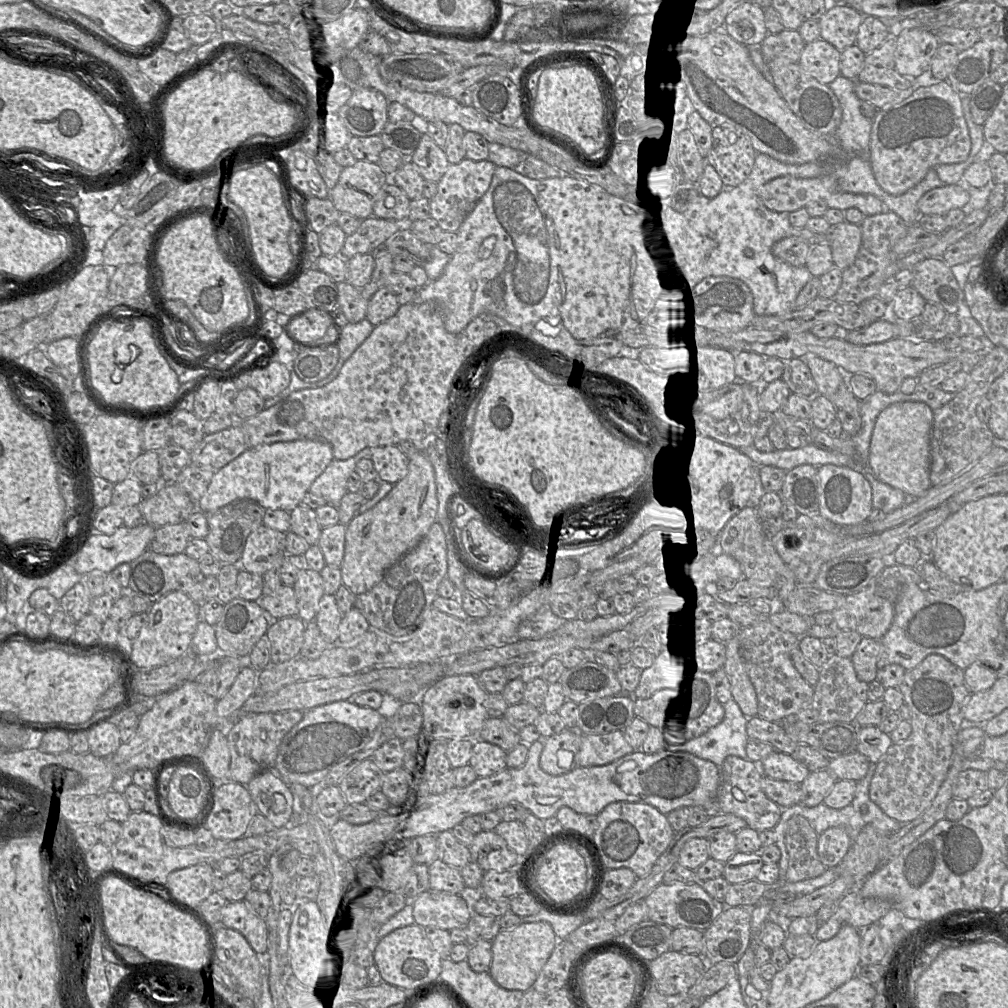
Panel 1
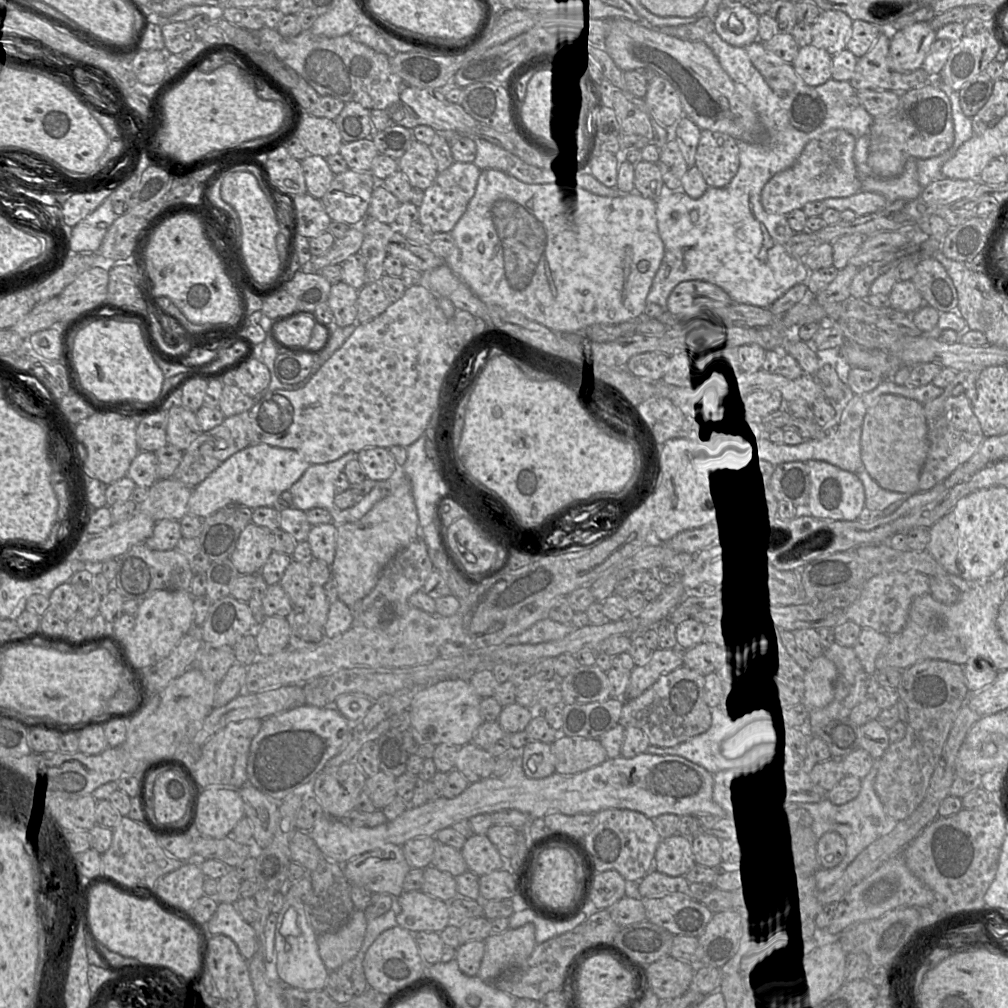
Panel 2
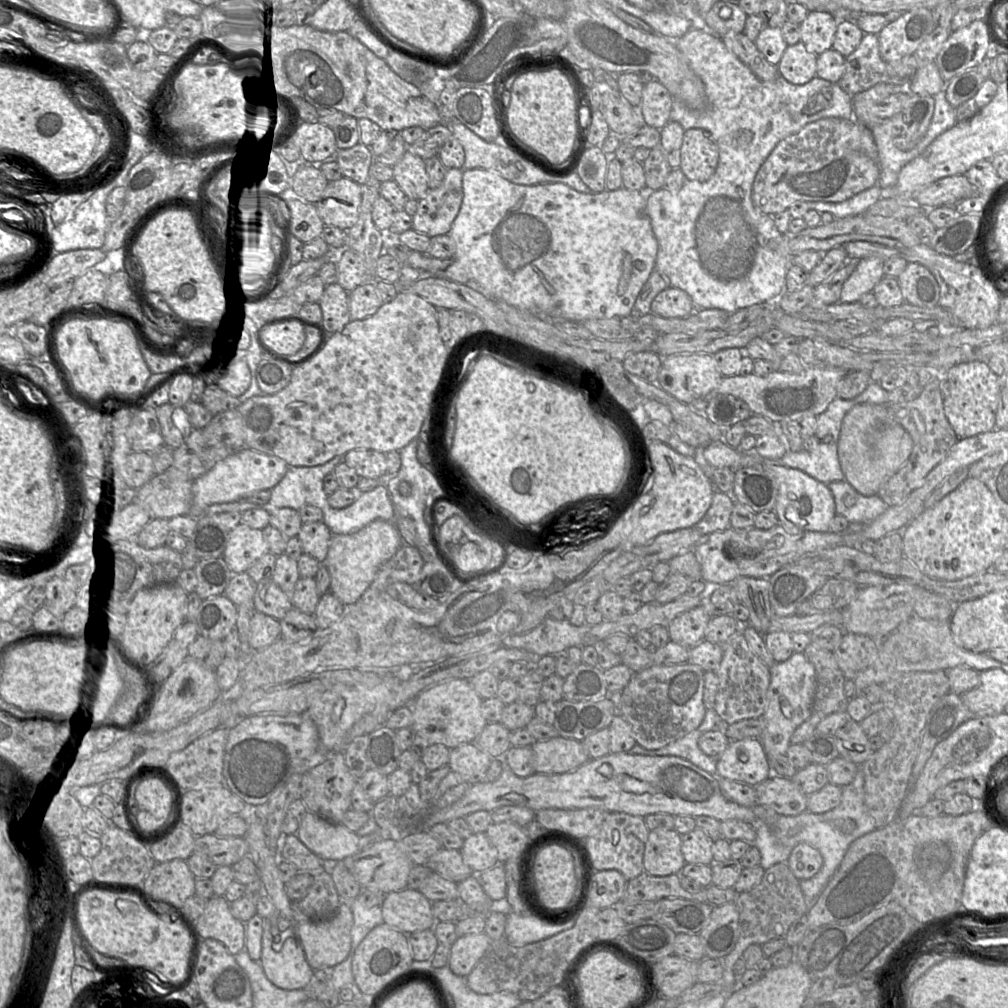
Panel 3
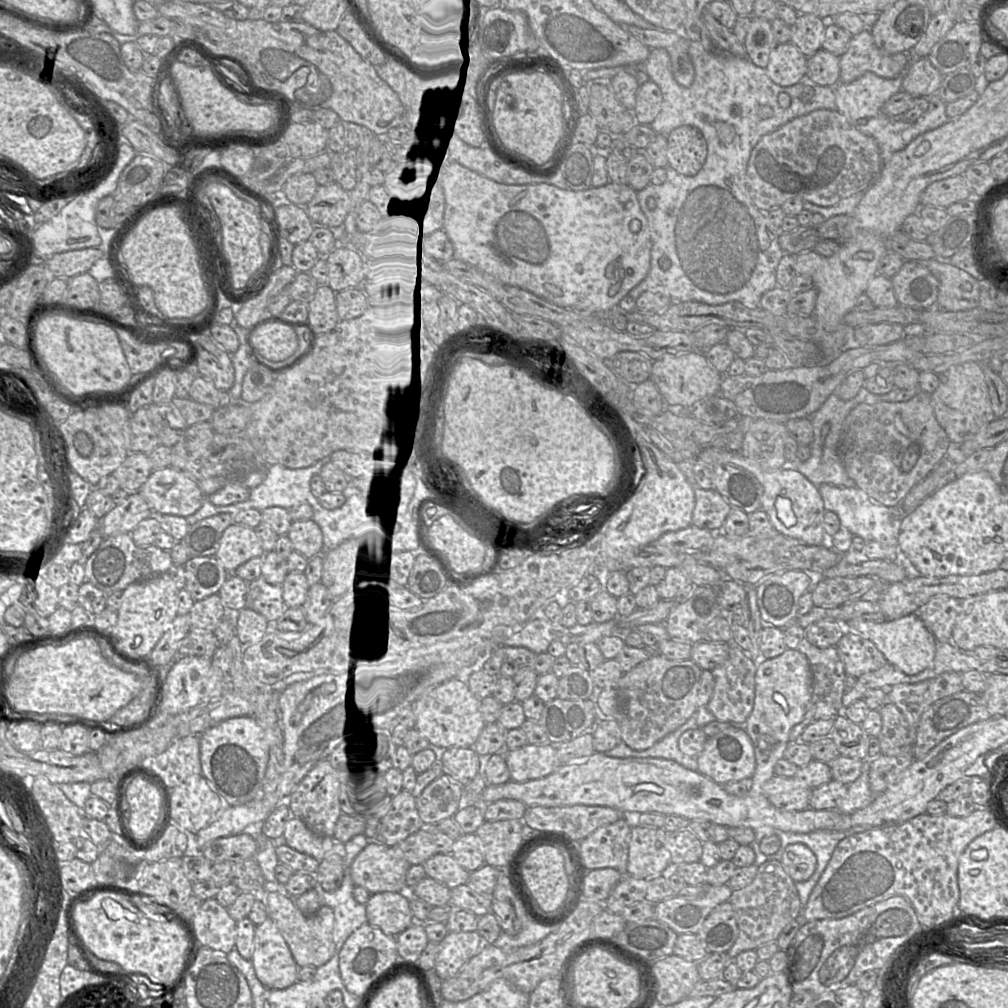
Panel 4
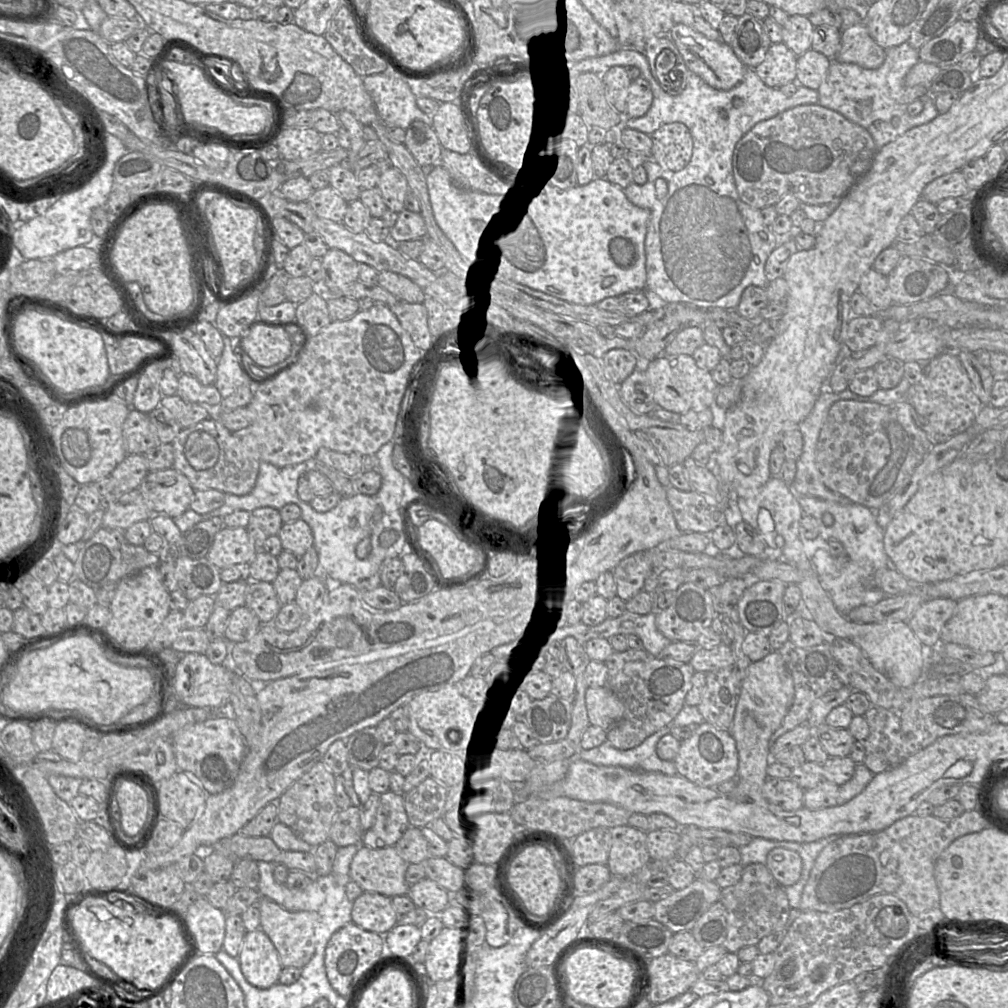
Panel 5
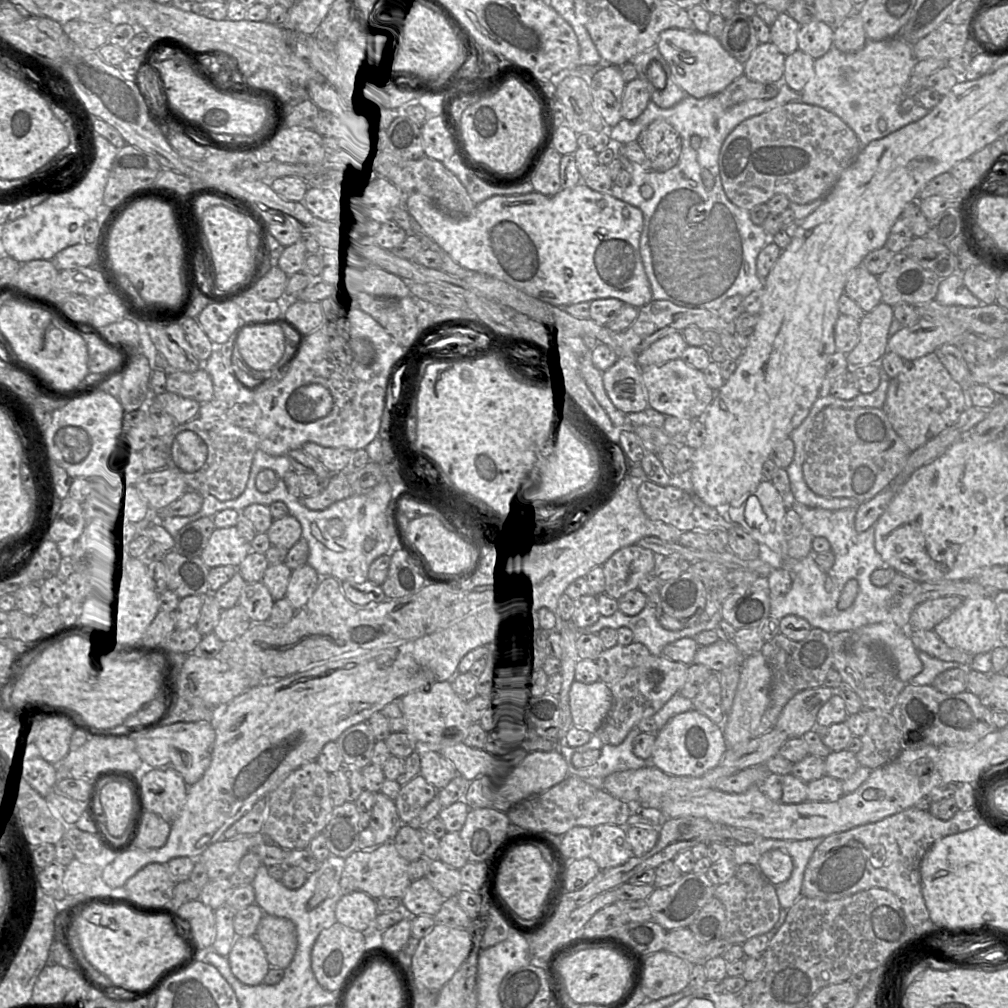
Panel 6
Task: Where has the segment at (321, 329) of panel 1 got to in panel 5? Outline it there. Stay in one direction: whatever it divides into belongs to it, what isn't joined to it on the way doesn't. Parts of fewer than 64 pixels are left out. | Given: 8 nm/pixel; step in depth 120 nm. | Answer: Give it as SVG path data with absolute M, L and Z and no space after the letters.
M252 324L240 337L239 348L251 360L251 377L270 375L287 365L297 348L289 332L280 327Z

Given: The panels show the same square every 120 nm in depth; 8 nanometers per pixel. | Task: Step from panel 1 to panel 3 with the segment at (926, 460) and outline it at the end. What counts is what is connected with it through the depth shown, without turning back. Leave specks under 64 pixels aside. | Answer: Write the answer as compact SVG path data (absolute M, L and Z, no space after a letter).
M863 404L844 417L838 441L838 458L845 480L860 494L878 495L883 484L909 459L913 440L899 424L890 422L886 405Z

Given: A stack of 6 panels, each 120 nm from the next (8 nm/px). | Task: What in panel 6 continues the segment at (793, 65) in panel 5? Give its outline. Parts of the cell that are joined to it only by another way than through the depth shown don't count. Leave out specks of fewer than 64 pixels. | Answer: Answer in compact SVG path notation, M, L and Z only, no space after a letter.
M772 42L760 43L744 63L744 74L757 82L782 83L785 58Z

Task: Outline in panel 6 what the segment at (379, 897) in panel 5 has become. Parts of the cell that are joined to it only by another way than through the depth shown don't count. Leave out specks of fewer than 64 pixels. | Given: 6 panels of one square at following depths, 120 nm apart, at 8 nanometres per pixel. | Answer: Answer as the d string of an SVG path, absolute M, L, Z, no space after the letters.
M360 890L344 894L338 901L335 911L338 923L357 931L372 928L378 914L376 899Z

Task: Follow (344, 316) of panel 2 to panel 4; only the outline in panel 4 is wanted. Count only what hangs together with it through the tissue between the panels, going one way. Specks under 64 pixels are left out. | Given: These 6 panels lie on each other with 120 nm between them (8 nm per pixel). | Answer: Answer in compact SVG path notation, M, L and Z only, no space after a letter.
M327 284L319 285L308 303L308 320L319 334L332 330L340 321L335 301L336 292Z

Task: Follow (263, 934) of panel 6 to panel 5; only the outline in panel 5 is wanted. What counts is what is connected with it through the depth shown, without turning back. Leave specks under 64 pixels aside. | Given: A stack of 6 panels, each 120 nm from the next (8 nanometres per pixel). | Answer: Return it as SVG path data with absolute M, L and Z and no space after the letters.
M262 897L258 901L260 909L260 929L274 944L280 962L284 967L303 968L315 954L315 930L319 922L316 911L289 911L275 901Z

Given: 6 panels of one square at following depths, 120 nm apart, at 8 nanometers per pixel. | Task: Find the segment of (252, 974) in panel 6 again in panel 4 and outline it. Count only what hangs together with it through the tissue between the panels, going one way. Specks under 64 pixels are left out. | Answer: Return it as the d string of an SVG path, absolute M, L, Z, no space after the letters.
M269 917L256 926L251 962L259 981L269 989L285 989L298 982L300 967Z

